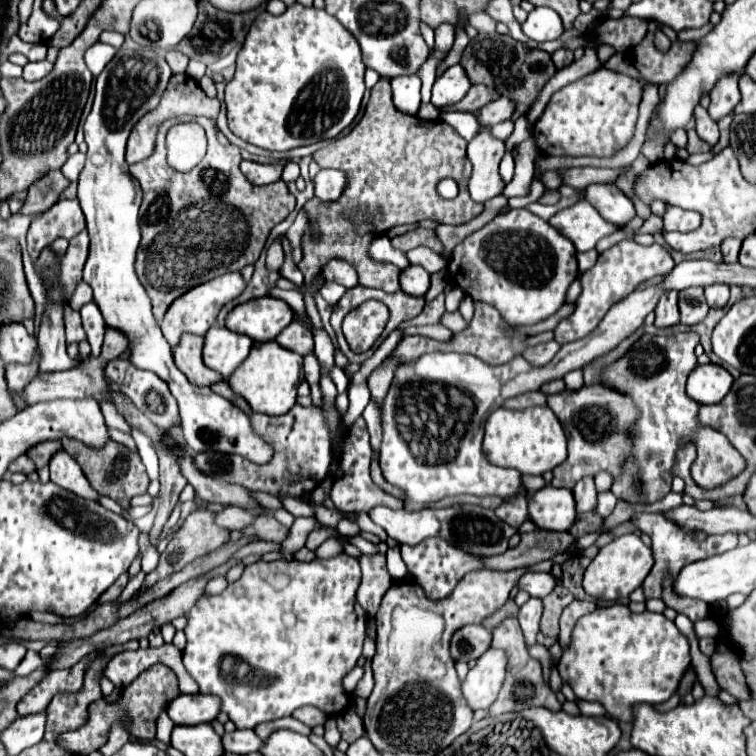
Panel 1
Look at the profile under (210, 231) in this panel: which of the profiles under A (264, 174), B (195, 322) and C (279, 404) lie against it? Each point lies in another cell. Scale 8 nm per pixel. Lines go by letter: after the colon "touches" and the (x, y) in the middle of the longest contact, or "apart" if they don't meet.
A: touches (250, 181)
B: touches (195, 286)
C: apart

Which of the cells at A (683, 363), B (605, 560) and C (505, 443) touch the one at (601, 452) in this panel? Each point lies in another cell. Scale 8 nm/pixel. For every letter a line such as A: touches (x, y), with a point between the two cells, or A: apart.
A: touches (634, 425)
B: apart
C: touches (564, 434)

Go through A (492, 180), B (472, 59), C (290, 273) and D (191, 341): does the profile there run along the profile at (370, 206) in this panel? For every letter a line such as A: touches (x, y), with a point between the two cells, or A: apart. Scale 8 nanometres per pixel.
A: touches (469, 176)
B: apart
C: touches (300, 272)
D: apart

